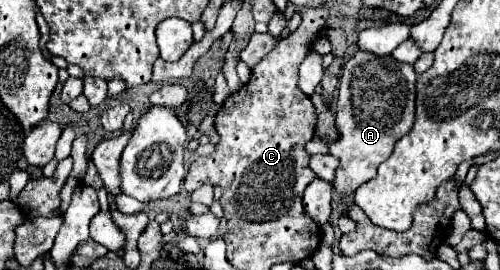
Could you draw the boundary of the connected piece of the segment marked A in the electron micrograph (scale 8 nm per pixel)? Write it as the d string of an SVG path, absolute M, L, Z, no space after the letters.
M357 52L345 64L335 104L339 138L327 142L329 154L341 160L333 178L339 196L349 198L361 184L371 180L377 166L393 152L395 142L411 130L415 120L415 80L413 66L393 56Z

